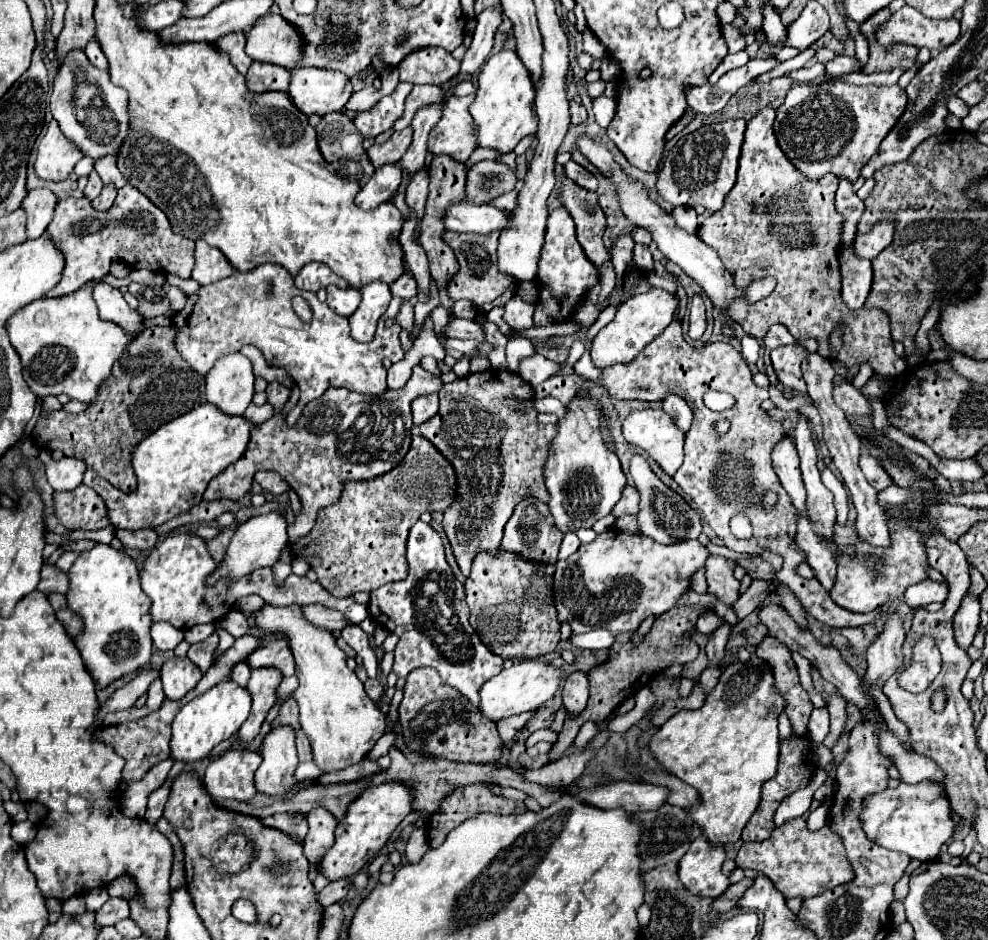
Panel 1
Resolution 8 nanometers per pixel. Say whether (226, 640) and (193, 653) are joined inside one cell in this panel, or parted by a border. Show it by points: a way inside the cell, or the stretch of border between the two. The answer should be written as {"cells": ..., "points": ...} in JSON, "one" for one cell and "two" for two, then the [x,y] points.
{"cells":"two","points":[[213,663],[213,655],[214,652],[217,650],[219,644],[219,634],[217,632]]}

